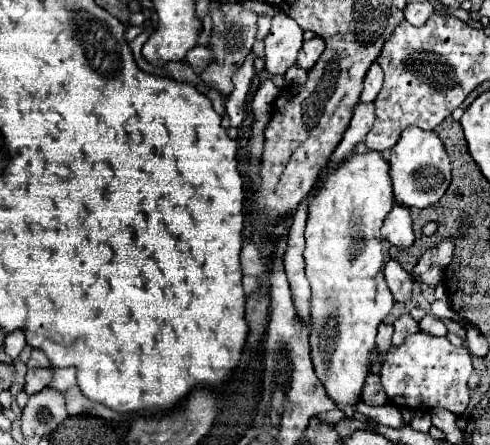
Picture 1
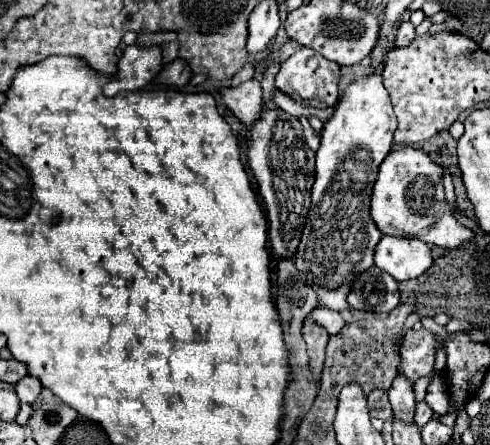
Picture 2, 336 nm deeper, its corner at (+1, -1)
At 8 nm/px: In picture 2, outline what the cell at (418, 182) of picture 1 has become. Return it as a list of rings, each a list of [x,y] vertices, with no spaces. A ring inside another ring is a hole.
[[[410,146],[392,150],[380,166],[370,204],[370,214],[382,234],[418,238],[426,244],[436,244],[442,248],[456,248],[460,242],[470,240],[472,232],[456,222],[452,210],[444,200],[442,180],[444,168],[436,164],[424,150]]]

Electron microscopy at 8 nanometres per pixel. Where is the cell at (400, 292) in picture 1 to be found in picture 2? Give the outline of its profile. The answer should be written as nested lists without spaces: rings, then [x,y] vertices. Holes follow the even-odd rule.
[[[372,266],[356,278],[348,304],[356,310],[390,312],[400,304],[398,282],[378,266]]]

